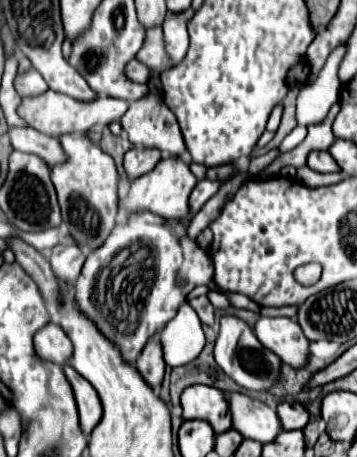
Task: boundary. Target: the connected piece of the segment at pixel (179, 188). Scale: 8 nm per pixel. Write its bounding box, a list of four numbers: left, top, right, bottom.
[119,157,197,221]

